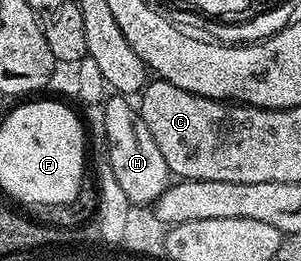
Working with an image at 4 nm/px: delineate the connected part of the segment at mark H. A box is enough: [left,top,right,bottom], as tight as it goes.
[101,94,170,206]

